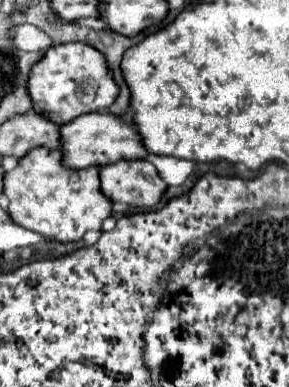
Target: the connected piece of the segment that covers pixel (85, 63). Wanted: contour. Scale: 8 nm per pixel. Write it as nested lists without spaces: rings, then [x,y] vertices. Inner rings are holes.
[[[85,42],[51,46],[43,60],[31,70],[27,88],[31,100],[37,106],[43,104],[43,114],[57,120],[57,124],[67,124],[81,114],[109,108],[119,94],[119,86],[113,80],[105,56]]]

